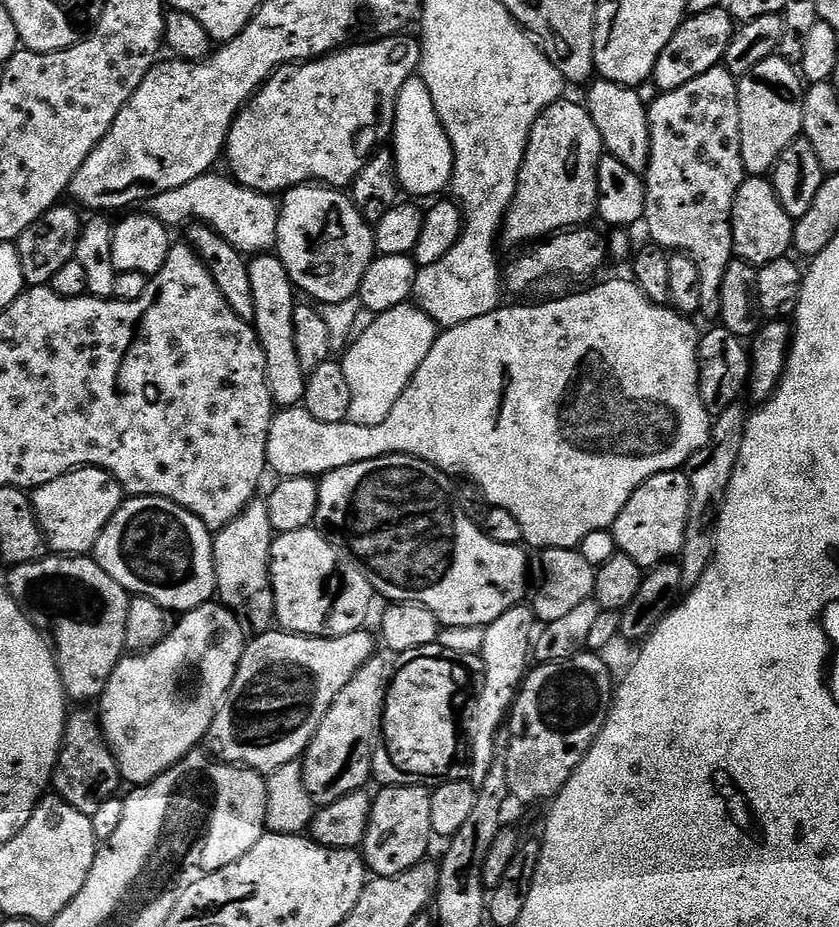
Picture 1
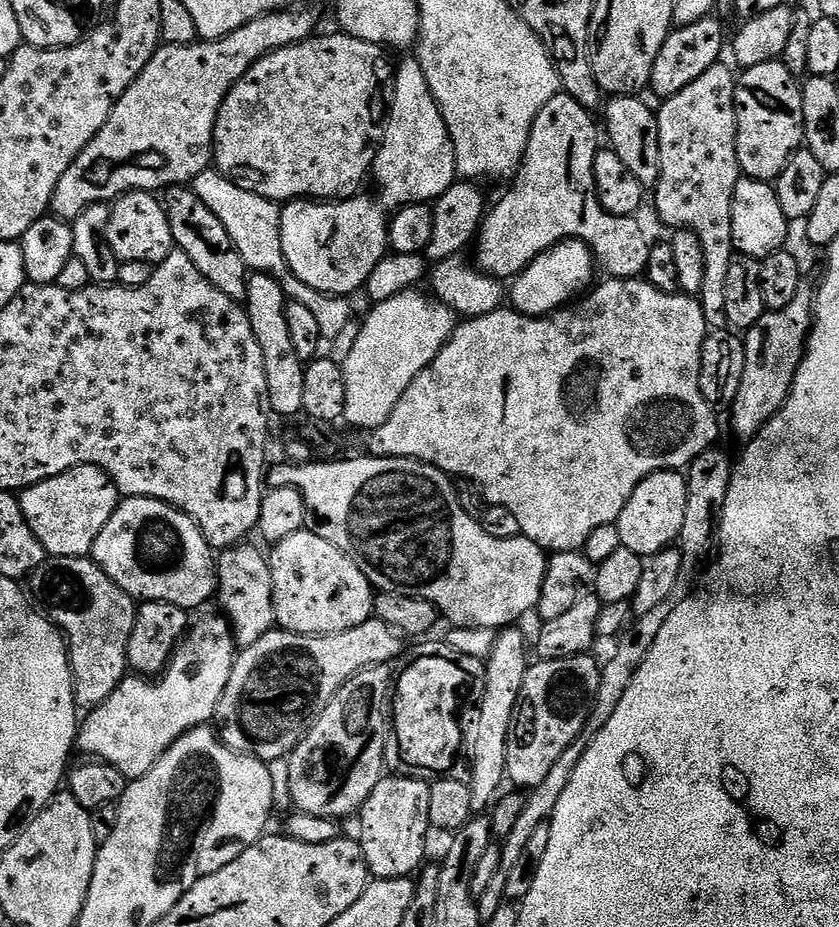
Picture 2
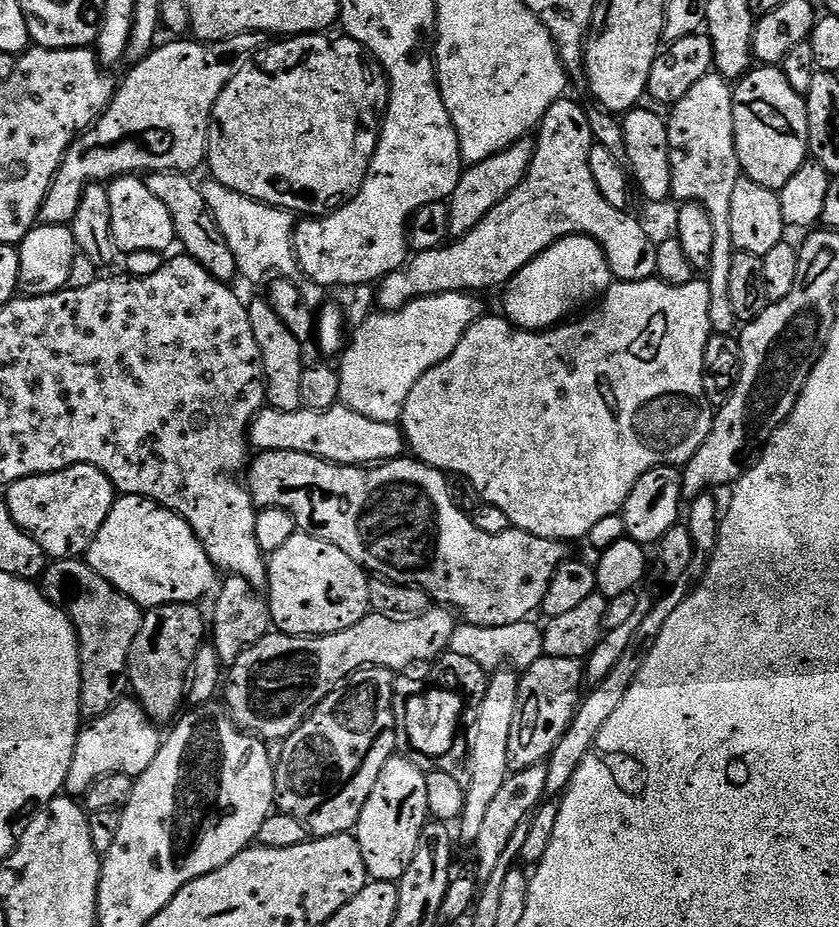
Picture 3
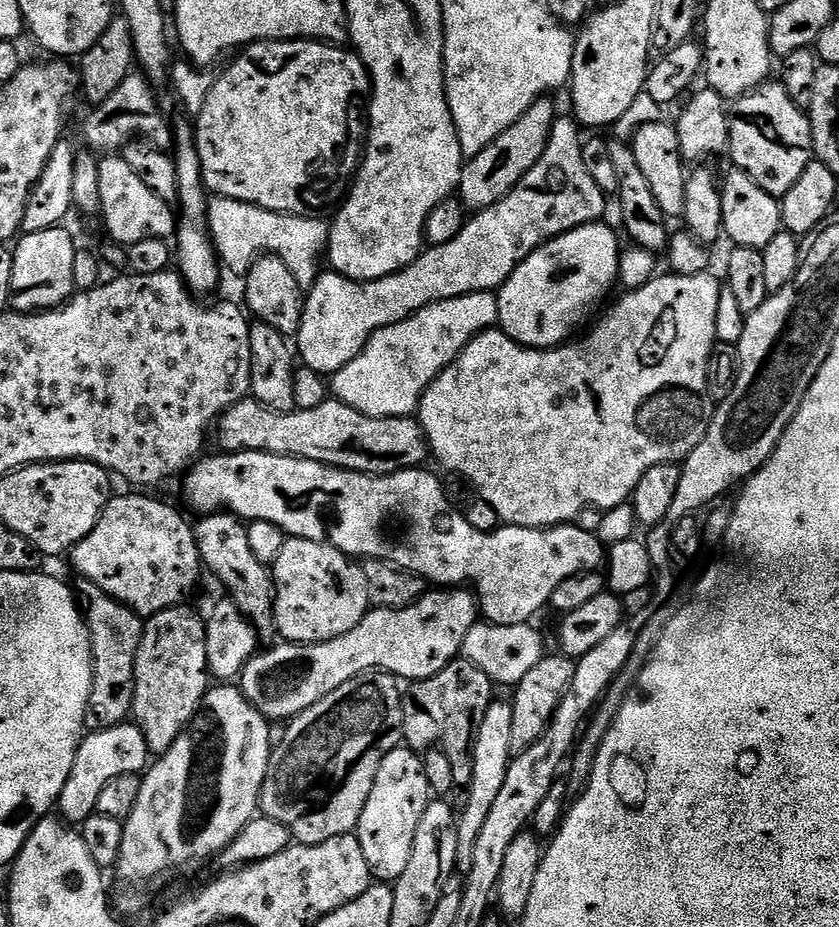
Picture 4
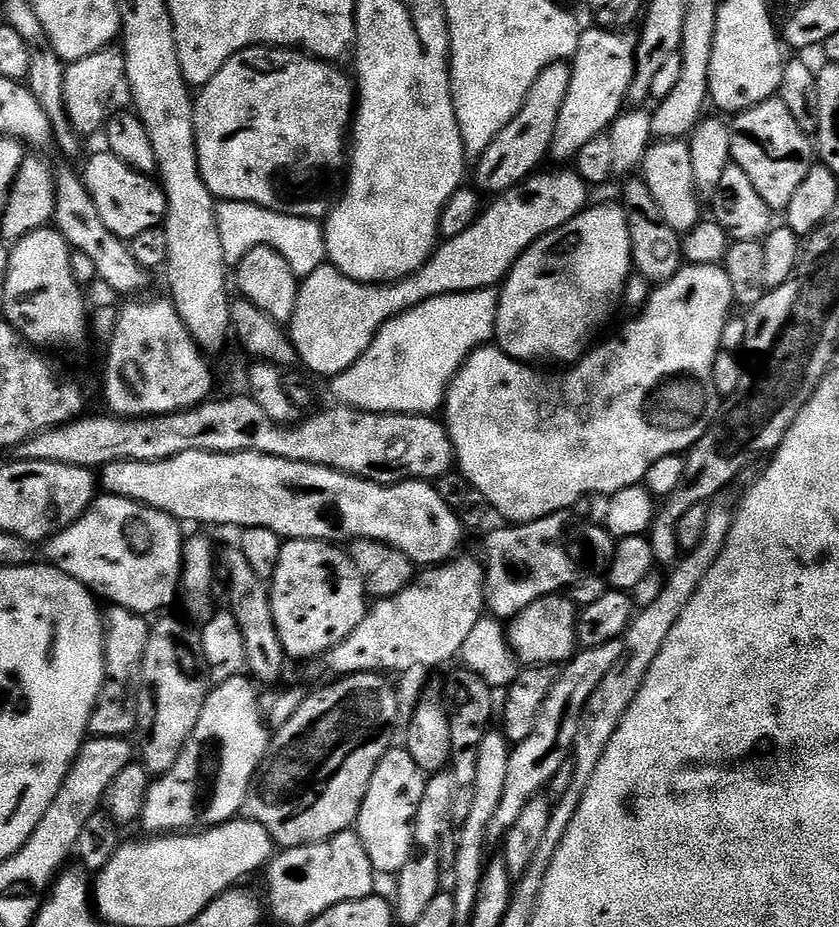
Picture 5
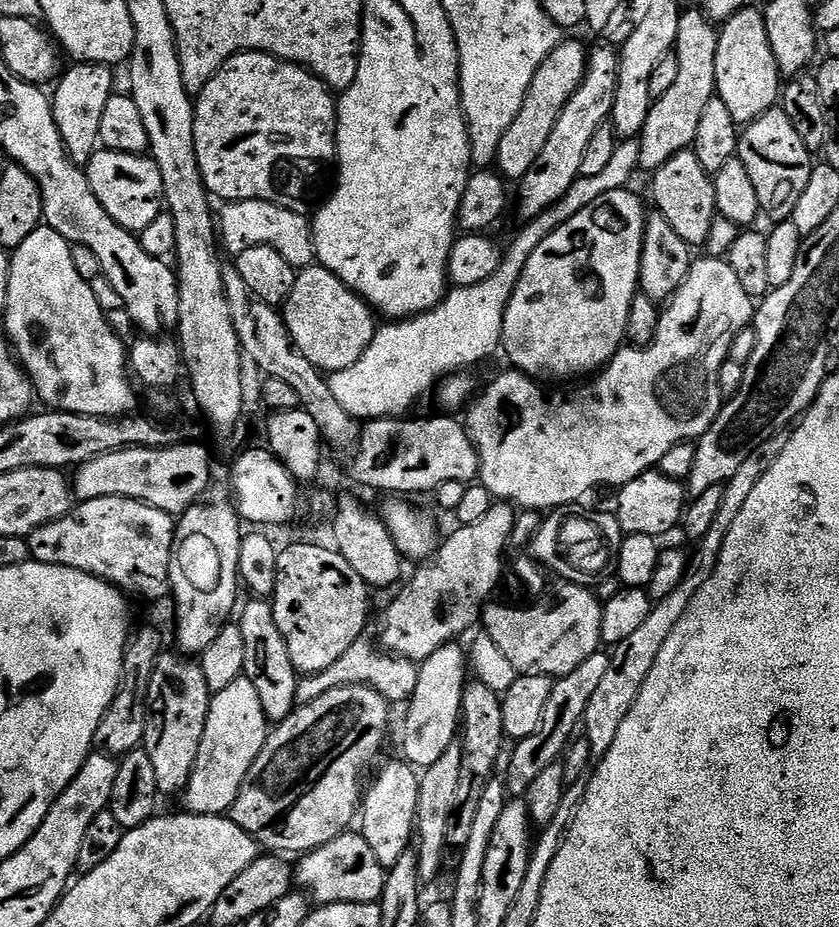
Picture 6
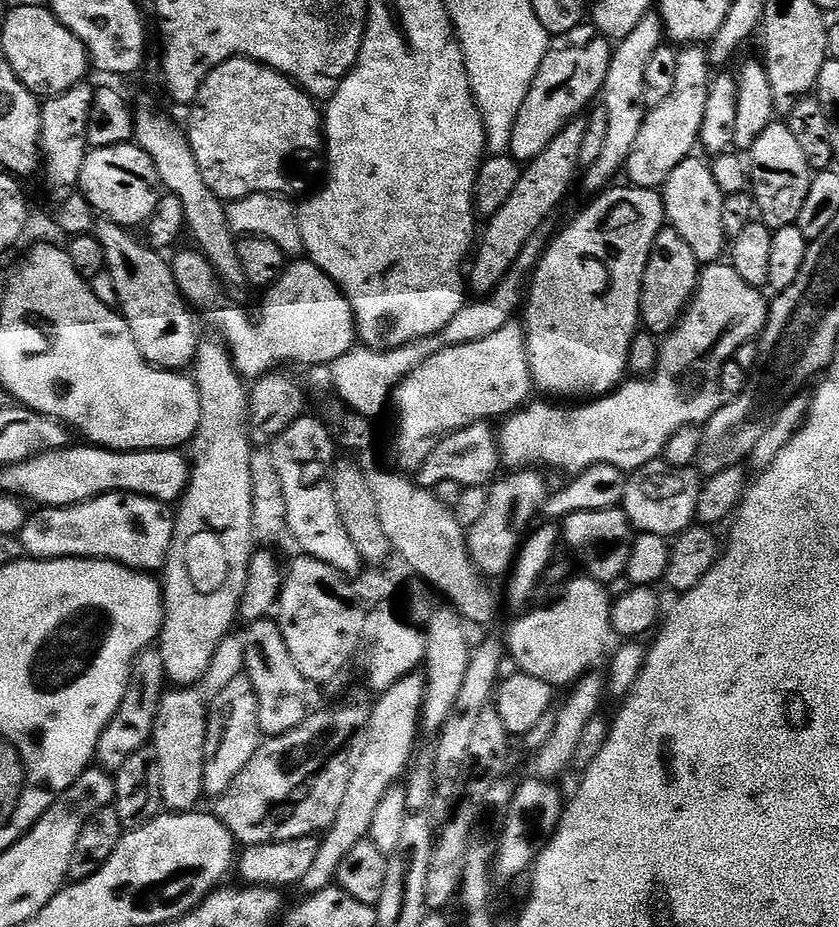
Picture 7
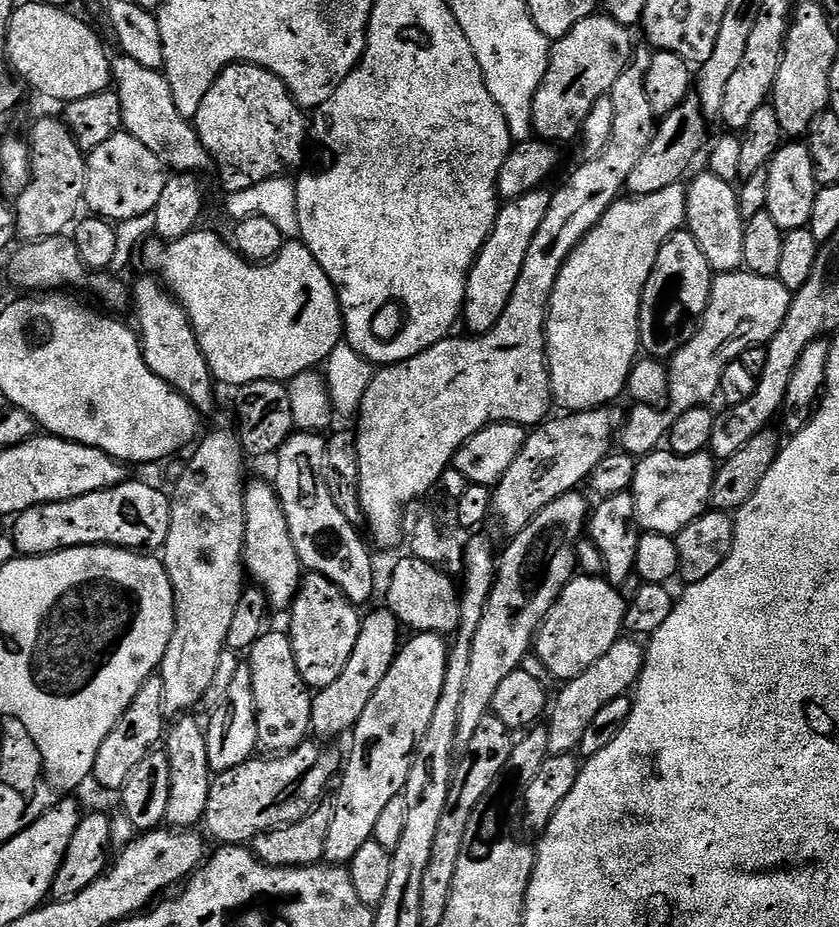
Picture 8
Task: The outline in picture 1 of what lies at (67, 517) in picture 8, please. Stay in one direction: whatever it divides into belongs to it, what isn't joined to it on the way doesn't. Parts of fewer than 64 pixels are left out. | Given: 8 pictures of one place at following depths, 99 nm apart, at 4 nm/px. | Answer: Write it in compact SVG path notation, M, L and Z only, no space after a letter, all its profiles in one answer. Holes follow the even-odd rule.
M133 496L125 499L102 530L94 549L94 559L106 574L110 574L110 578L114 578L114 582L118 582L118 586L125 588L133 597L153 600L169 613L183 614L202 607L217 595L213 539L213 533L197 516L173 500L161 496Z

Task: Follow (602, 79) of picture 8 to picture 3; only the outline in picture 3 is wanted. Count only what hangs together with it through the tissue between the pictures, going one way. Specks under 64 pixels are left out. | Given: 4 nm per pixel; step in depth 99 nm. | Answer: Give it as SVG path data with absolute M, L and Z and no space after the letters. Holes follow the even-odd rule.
M525 138L482 162L465 167L460 174L458 186L446 201L450 210L451 235L459 238L470 234L470 230L474 230L474 226L478 226L478 222L482 222L482 218L486 218L486 214L498 206L498 202L507 198L522 182L522 178L526 178L535 153L535 143Z

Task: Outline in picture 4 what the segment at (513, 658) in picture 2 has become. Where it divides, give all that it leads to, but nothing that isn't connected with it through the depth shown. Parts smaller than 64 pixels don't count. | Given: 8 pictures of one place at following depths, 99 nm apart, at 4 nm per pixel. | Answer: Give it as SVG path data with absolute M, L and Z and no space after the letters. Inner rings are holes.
M493 699L486 710L486 718L482 718L482 726L474 729L472 742L472 781L468 784L466 795L468 801L464 804L464 813L458 816L456 829L458 830L458 854L456 867L461 873L468 873L474 858L474 842L478 842L478 834L482 830L498 793L502 790L502 782L506 782L506 770L514 757L510 750L510 729L514 723L512 705L507 699Z

